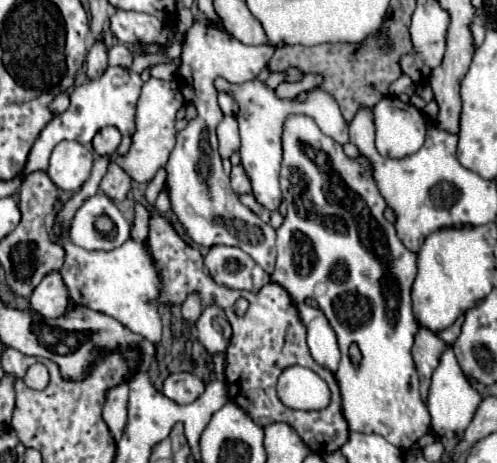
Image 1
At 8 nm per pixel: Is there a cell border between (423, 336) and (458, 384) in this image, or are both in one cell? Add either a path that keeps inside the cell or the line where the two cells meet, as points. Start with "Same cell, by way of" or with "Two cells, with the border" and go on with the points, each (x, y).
Two cells, with the border (425, 400), (427, 400), (427, 392), (432, 375), (438, 368), (443, 354), (450, 347)

